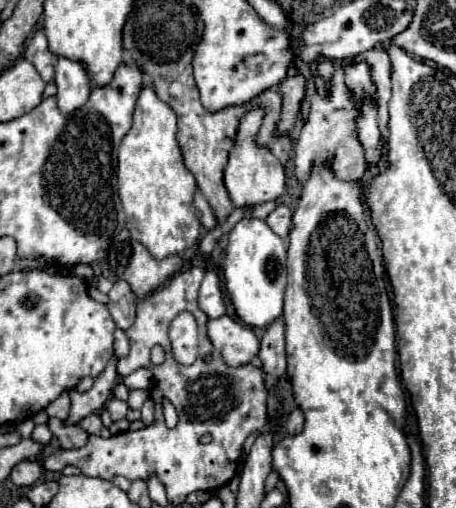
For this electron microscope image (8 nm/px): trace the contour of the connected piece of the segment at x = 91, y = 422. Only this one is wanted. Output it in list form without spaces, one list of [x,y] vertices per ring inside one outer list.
[[[94,413],[94,415],[88,415],[86,419],[82,419],[80,423],[78,423],[84,431],[88,431],[88,433],[92,433],[92,435],[98,435],[98,433],[102,433],[102,421],[100,421],[100,417]]]

